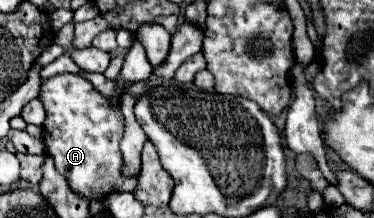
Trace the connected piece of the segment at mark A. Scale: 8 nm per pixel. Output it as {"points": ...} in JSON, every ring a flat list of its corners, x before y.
{"points":[[57,74,43,86,39,100,47,110,45,148,53,158,55,168,71,184,71,190,85,196,89,202,101,202,113,192,135,192,139,178,125,176,125,160,119,142,125,132,125,116,119,106,97,92,81,74]]}

